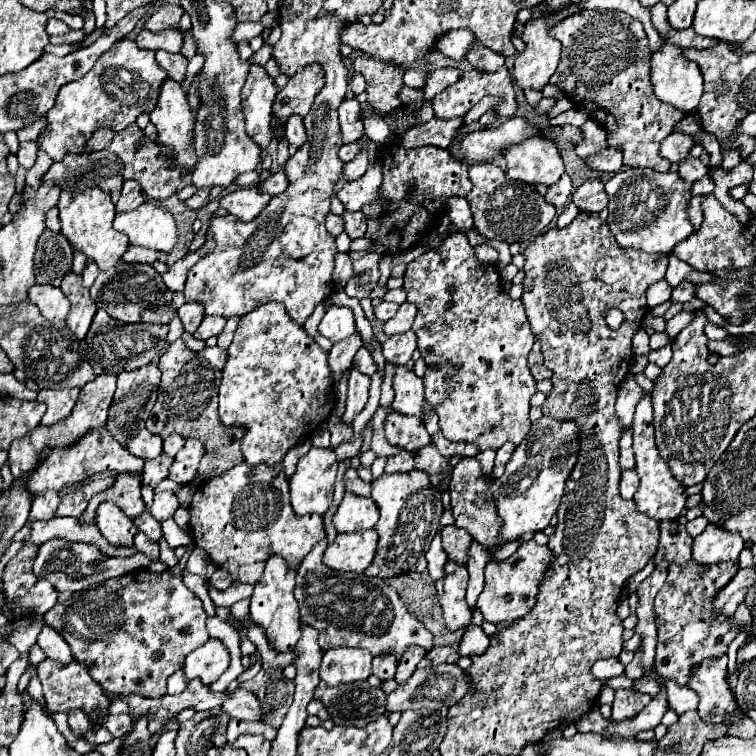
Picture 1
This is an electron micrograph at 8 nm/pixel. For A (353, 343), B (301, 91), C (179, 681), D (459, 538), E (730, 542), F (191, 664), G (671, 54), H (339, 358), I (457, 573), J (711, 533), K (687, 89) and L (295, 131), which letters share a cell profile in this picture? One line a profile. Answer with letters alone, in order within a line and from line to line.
A H
B
C
D
E J
F
G K
I
L

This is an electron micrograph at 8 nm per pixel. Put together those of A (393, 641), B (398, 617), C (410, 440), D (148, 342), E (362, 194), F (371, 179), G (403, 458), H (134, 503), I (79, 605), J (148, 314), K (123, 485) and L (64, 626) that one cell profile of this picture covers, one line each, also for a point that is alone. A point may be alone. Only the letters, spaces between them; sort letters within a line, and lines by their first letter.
A B
C
D
E F
G
H K
I L
J

